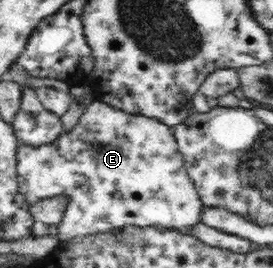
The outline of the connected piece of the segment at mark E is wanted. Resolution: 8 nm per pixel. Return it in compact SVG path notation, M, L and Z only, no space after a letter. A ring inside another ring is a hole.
M95 97L85 106L74 130L63 133L54 144L40 148L18 145L17 182L19 193L29 207L63 192L72 197L67 216L56 226L59 238L103 231L122 223L169 227L177 229L180 234L194 235L194 230L203 224L202 214L206 206L194 179L188 174L173 127L158 118L124 115Z

